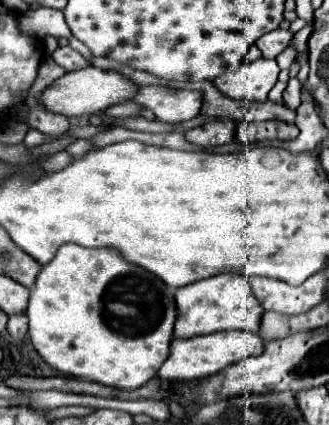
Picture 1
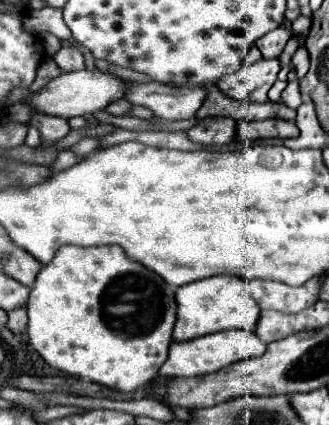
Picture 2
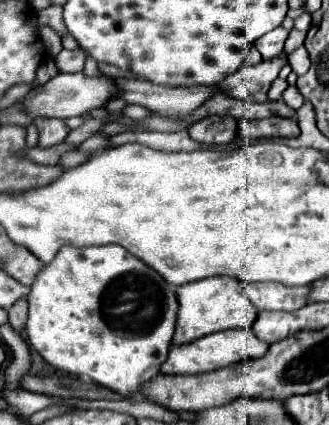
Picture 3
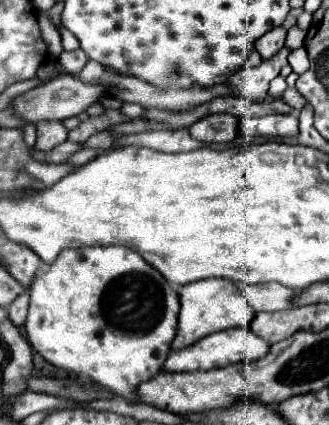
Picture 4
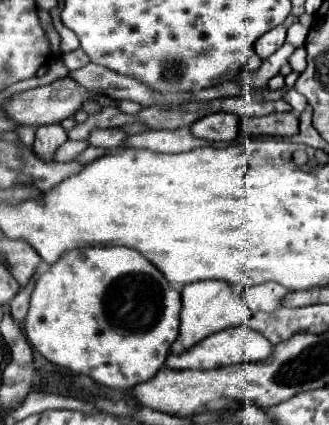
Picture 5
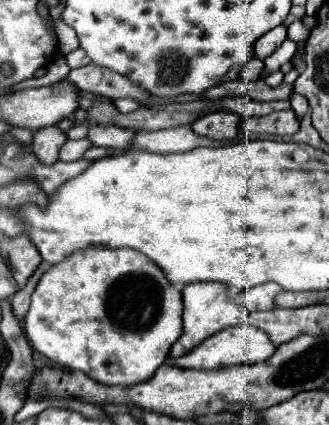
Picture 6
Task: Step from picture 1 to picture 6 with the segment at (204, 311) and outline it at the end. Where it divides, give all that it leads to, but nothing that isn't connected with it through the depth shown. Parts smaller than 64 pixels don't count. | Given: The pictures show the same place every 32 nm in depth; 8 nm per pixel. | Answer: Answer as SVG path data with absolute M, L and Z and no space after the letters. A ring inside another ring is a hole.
M196 282L196 284L186 284L182 290L182 300L184 300L184 312L182 312L182 336L176 340L176 344L172 346L170 358L178 358L186 352L190 352L194 346L198 346L202 340L206 340L208 336L240 324L246 320L248 310L236 302L234 298L228 296L228 286L220 284L220 282Z

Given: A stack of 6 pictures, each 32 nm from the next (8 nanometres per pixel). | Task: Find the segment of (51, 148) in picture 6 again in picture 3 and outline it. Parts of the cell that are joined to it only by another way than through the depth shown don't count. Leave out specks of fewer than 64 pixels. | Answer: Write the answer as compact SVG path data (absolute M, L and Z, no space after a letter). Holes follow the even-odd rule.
M34 118L32 124L38 128L38 134L40 134L38 146L42 148L50 148L54 144L64 142L66 134L70 132L66 122L60 118Z

